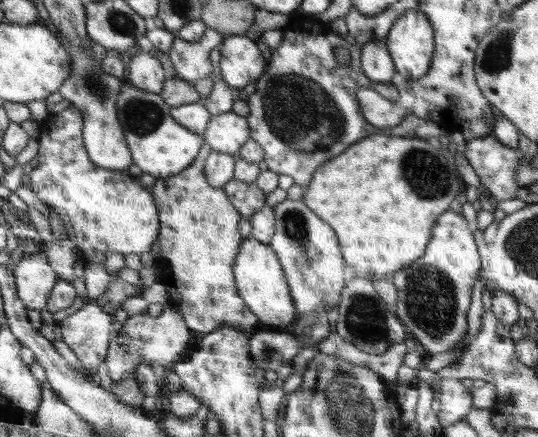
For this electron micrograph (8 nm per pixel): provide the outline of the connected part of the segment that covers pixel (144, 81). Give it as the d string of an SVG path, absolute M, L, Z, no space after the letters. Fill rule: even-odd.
M136 48L129 55L127 63L128 83L144 91L161 93L166 82L166 75L156 56Z

